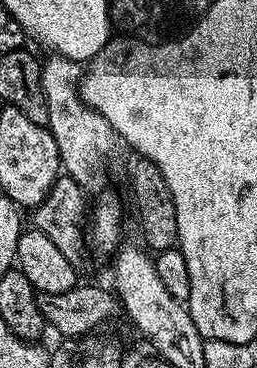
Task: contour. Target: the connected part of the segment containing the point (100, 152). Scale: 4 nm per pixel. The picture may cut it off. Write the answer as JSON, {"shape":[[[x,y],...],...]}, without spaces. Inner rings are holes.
{"shape":[[[50,54],[48,58],[40,64],[41,88],[47,101],[48,129],[55,137],[55,145],[59,145],[64,174],[73,178],[86,193],[104,192],[109,179],[109,154],[119,147],[118,133],[111,129],[107,117],[82,101],[79,94],[82,64],[62,55]]]}

